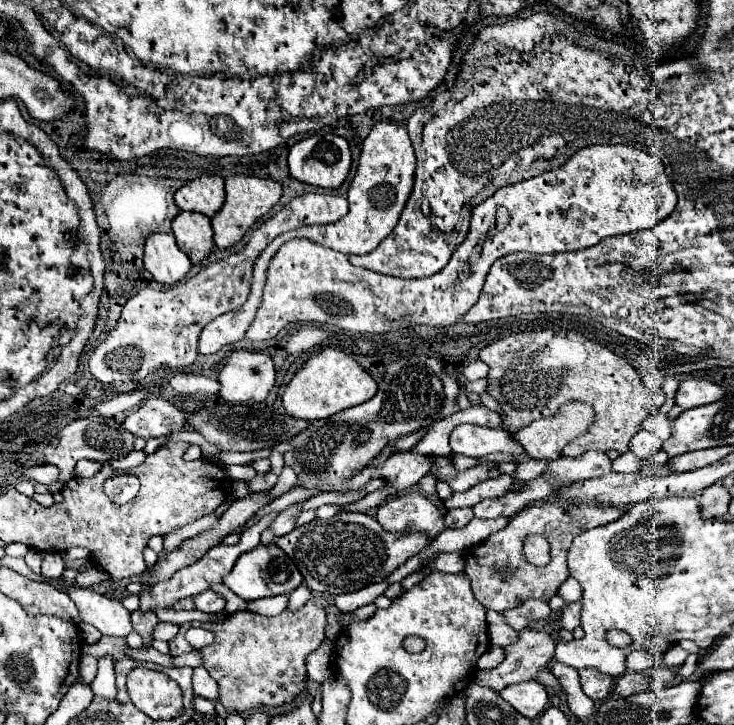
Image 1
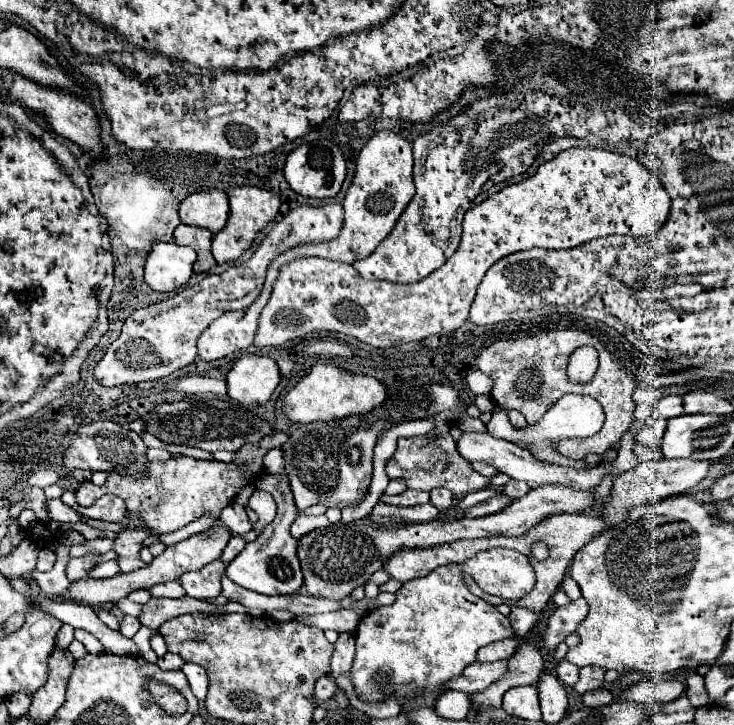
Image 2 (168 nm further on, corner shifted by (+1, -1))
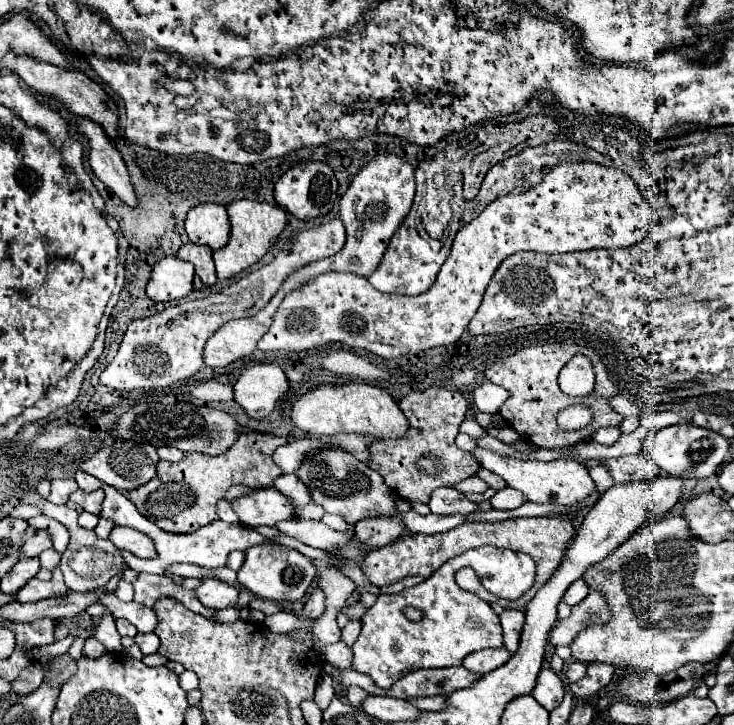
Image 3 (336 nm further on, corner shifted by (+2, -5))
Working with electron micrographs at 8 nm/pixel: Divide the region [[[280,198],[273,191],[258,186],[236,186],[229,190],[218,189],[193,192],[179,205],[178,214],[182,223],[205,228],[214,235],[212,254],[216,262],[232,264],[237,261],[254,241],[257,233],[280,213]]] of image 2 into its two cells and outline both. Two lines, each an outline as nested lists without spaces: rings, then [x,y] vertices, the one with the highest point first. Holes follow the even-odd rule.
[[[236,186],[226,190],[229,202],[229,217],[225,227],[216,232],[212,241],[212,254],[216,262],[232,264],[237,261],[254,241],[257,233],[274,220],[280,213],[280,198],[273,191],[264,190],[258,186]]]
[[[212,189],[189,194],[179,205],[178,214],[182,223],[205,228],[215,235],[225,227],[229,210],[226,191]]]

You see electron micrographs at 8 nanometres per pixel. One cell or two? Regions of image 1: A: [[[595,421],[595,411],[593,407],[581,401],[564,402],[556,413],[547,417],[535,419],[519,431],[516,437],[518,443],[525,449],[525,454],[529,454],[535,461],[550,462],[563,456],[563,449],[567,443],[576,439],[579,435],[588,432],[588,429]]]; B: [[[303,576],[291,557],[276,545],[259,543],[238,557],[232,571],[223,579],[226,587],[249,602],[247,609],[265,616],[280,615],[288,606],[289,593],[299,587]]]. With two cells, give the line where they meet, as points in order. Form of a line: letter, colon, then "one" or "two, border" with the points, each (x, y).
A: one
B: two, border (287, 594), (282, 593), (255, 598), (249, 602)

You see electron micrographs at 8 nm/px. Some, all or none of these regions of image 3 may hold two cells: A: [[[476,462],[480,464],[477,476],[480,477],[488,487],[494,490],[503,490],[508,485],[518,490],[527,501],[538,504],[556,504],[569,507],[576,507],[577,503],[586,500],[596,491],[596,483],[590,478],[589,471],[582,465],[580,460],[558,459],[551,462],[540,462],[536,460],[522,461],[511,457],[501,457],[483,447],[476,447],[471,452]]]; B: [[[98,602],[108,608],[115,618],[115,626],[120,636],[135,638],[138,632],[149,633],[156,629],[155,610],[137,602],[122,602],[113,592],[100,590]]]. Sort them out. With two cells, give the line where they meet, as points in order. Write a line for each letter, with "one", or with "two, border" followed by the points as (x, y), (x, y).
A: two, border (480, 467), (496, 473), (506, 485)
B: two, border (115, 619), (127, 619), (138, 631)

